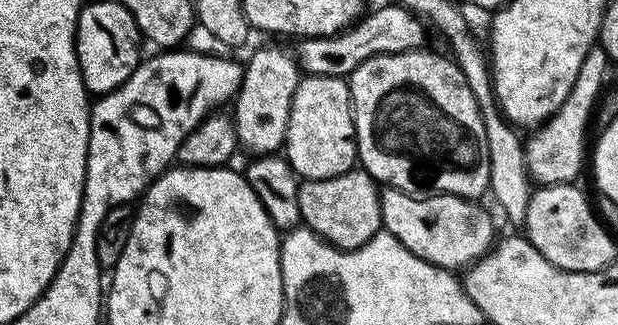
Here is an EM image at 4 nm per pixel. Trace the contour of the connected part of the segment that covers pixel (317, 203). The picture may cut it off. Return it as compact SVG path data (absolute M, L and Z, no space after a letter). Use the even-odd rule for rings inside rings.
M359 166L333 178L303 180L297 194L297 206L301 206L300 221L334 248L352 252L354 248L365 246L365 242L383 228L380 191L377 181Z

